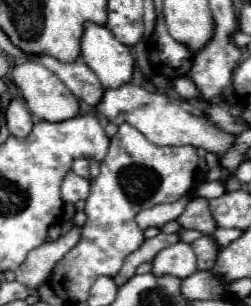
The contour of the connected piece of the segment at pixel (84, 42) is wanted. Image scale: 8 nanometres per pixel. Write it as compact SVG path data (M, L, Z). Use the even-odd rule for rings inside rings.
M88 21L84 25L80 45L82 45L82 59L100 77L100 83L104 87L120 87L120 85L124 85L124 83L128 83L132 79L134 57L132 57L130 49L126 45L122 45L104 25L96 25L96 23Z

